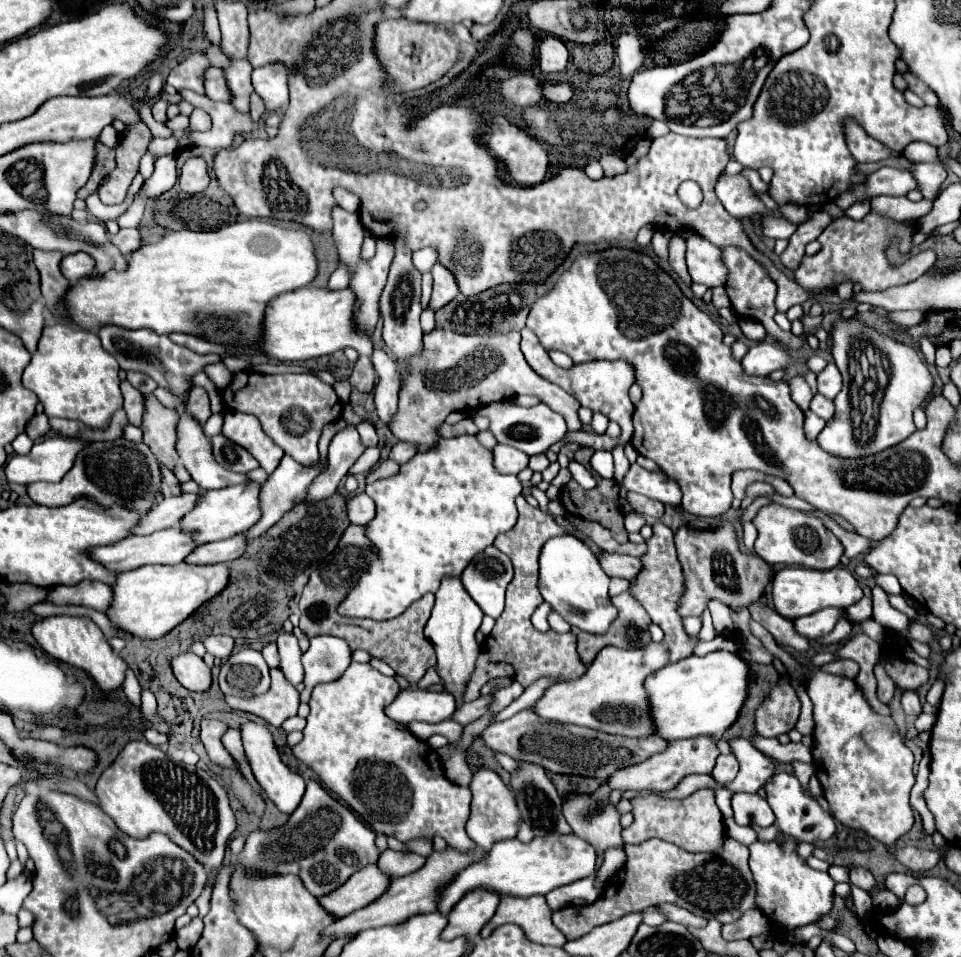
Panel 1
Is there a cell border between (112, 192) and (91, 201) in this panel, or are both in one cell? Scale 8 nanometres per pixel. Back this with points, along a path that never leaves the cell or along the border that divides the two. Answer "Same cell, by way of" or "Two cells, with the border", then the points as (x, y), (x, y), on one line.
Two cells, with the border (98, 189), (98, 196), (100, 196), (100, 200), (104, 204), (120, 205), (125, 200), (129, 187), (131, 187)

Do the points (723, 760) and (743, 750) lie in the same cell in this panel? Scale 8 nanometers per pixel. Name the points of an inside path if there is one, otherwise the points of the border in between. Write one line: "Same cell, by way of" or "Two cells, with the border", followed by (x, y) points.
Two cells, with the border (723, 785), (728, 785), (730, 782), (732, 782), (732, 780), (734, 780), (734, 778), (738, 775), (739, 772), (738, 759), (732, 754)

